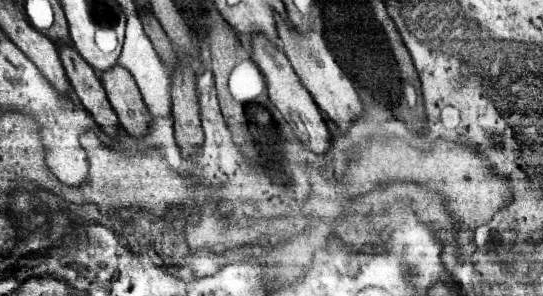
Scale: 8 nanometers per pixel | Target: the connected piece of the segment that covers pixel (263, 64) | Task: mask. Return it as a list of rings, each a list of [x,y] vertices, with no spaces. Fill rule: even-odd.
[[[256,36],[256,38],[252,40],[252,60],[258,64],[260,72],[262,72],[264,78],[266,78],[268,96],[270,96],[272,104],[280,110],[280,114],[282,114],[284,118],[288,118],[290,112],[298,112],[300,118],[302,118],[302,122],[304,122],[304,126],[306,126],[306,132],[308,132],[308,150],[314,152],[314,154],[318,154],[318,156],[324,156],[324,154],[330,150],[332,134],[330,134],[330,130],[328,130],[328,126],[326,126],[324,114],[322,114],[320,108],[316,106],[314,98],[312,98],[312,96],[306,92],[306,88],[300,84],[300,80],[298,80],[296,72],[292,70],[286,54],[284,54],[280,48],[276,48],[274,44],[270,44],[264,36]]]

